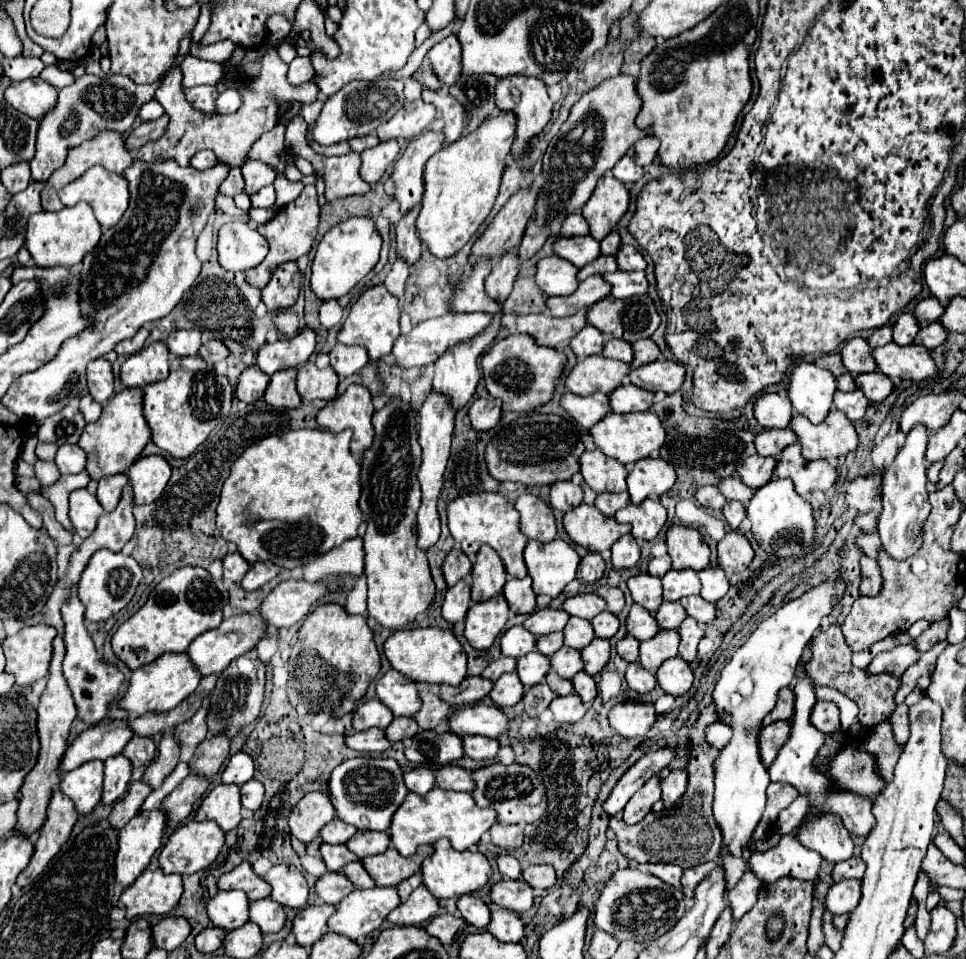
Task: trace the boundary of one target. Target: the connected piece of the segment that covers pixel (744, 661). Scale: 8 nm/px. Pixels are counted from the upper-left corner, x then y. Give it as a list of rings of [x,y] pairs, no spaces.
[[[837,579],[835,583],[833,581],[825,581],[817,587],[813,587],[811,591],[803,593],[801,597],[789,601],[787,605],[779,607],[771,617],[763,619],[757,629],[751,633],[751,637],[733,653],[731,661],[723,667],[721,671],[721,677],[713,689],[713,703],[717,707],[717,713],[719,713],[719,719],[727,721],[727,725],[733,729],[733,737],[731,741],[719,751],[719,757],[713,761],[713,771],[715,771],[715,803],[713,803],[713,815],[723,831],[723,843],[729,847],[729,851],[735,855],[735,857],[741,857],[741,849],[745,845],[751,843],[751,835],[763,815],[763,809],[765,809],[765,789],[769,785],[769,773],[761,761],[761,755],[759,755],[759,729],[761,729],[761,723],[765,719],[765,715],[775,707],[775,701],[777,701],[777,695],[781,691],[781,687],[789,685],[795,677],[795,669],[797,669],[797,663],[803,655],[803,649],[807,647],[807,643],[811,641],[813,637],[813,631],[819,627],[821,619],[825,615],[831,613],[831,607],[833,607],[833,601],[839,601],[845,593],[845,581],[843,579]]]

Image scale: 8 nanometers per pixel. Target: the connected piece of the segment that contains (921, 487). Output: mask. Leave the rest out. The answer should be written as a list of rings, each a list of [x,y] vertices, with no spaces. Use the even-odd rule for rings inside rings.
[[[915,425],[905,439],[905,445],[895,455],[893,463],[881,475],[881,499],[883,511],[879,515],[879,537],[883,549],[895,559],[907,559],[917,553],[921,545],[921,529],[931,511],[927,501],[927,467],[925,467],[925,447],[927,447],[927,429],[923,425]]]

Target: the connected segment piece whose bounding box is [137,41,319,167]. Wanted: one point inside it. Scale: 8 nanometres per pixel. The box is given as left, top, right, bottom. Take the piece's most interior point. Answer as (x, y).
(188, 131)

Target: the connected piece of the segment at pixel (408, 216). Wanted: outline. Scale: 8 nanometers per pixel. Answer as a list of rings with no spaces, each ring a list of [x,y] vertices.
[[[415,205],[413,209],[409,209],[409,213],[405,213],[395,227],[397,229],[397,255],[403,257],[407,263],[415,263],[423,251],[421,241],[417,237],[417,227],[415,227],[417,209],[421,209],[421,205]]]

